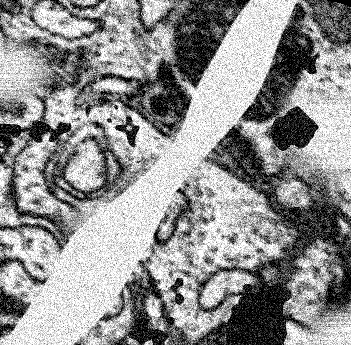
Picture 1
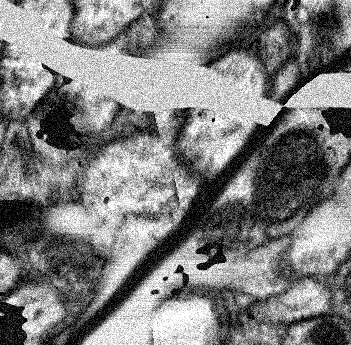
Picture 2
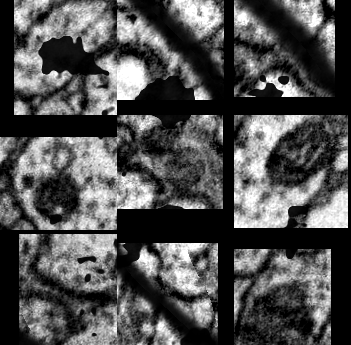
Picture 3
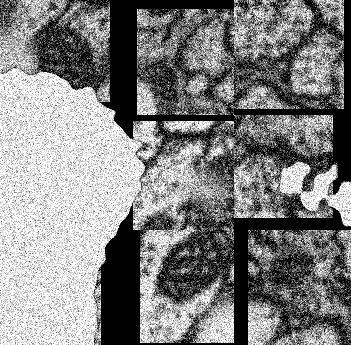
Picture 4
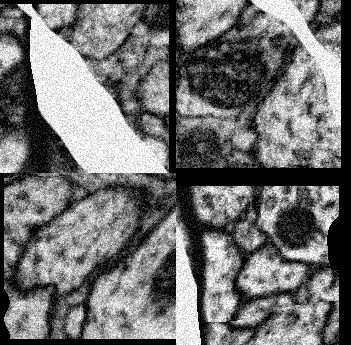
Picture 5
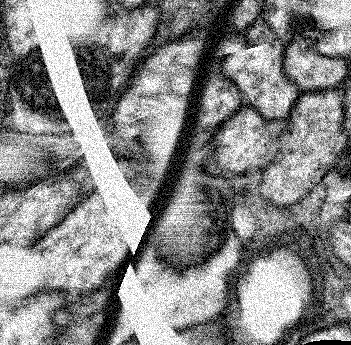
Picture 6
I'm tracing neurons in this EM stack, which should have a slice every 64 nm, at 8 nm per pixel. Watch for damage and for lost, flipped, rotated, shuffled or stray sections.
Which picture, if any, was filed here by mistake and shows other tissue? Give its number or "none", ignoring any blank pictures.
1

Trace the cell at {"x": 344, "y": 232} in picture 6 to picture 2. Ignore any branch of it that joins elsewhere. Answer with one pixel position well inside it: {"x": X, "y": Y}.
{"x": 258, "y": 275}

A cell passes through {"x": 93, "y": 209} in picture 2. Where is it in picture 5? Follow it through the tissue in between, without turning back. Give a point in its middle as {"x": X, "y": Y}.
{"x": 308, "y": 120}

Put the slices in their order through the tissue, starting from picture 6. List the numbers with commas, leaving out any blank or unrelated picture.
6, 5, 4, 3, 2

